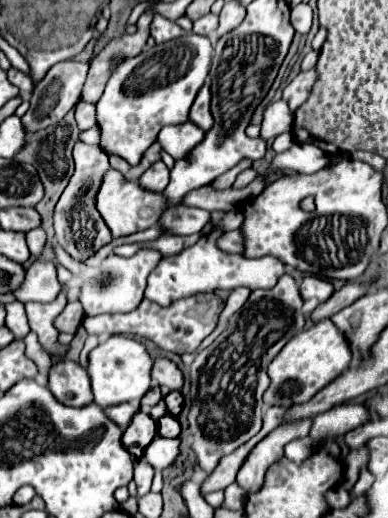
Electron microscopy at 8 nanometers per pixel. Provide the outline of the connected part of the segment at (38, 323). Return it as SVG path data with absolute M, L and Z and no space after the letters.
M63 290L49 304L39 304L39 302L27 302L25 304L25 312L27 312L27 318L29 318L29 326L39 336L41 346L51 356L63 356L63 352L67 350L67 346L57 344L57 334L59 332L53 326L53 318L57 314L61 314L61 310L65 308L65 304L67 304L67 298L65 298L65 292Z

